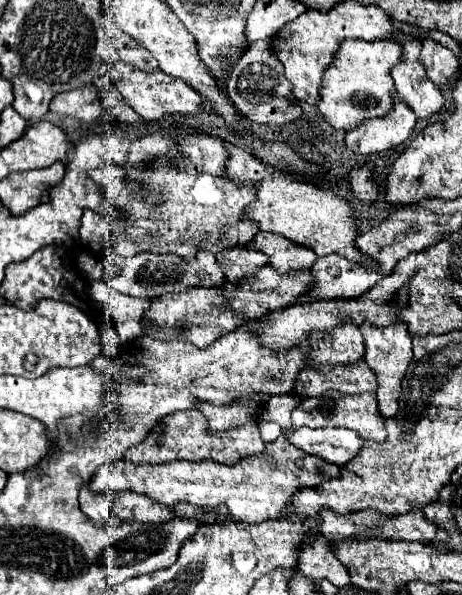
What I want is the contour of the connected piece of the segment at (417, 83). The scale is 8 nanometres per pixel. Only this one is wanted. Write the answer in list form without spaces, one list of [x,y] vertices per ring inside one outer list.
[[[404,40],[402,46],[404,46],[402,62],[392,68],[392,78],[394,78],[398,94],[420,120],[428,120],[436,114],[442,114],[444,96],[426,78],[426,72],[418,60],[420,42]]]

